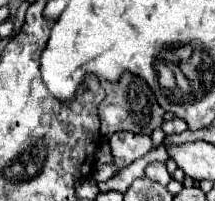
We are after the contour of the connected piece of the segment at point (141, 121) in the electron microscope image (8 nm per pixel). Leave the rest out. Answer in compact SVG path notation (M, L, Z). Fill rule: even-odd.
M125 73L121 77L121 81L117 83L109 83L109 81L101 81L107 97L103 99L103 103L99 105L99 115L101 115L101 135L111 137L117 131L131 131L131 133L143 133L143 135L151 135L157 127L163 125L163 115L165 111L159 107L153 91L149 89L149 85L135 77Z

